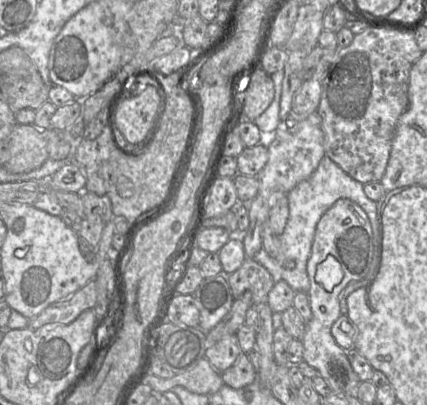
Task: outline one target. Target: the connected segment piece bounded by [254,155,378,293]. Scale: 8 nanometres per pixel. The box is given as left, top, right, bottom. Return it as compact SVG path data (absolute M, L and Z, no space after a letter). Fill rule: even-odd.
M325 155L320 163L318 164L316 170L311 174L310 177L298 183L292 190L287 193L288 203L289 203L289 216L285 225L283 232L279 235L282 251L284 255L295 262L295 267L293 269L286 269L279 265L277 261L271 258L267 252L262 248L254 256L254 259L264 266L268 272L271 274L274 283L278 281L285 281L291 288L296 292L306 292L308 293L310 288L310 282L307 274L307 262L311 254L314 234L316 230L316 225L322 215L339 199L347 198L358 204L367 214L369 221L372 226L374 234L374 246L375 239L378 236L378 220L377 220L377 202L370 200L364 193L363 184L351 178L346 174L338 165L336 165L327 155Z

